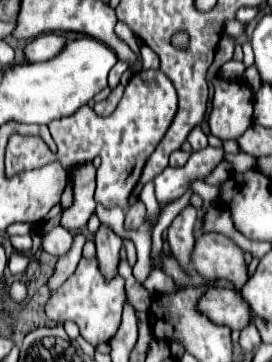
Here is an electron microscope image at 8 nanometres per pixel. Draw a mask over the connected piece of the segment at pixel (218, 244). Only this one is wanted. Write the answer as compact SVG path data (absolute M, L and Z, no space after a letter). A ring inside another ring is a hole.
M203 233L195 241L191 265L203 277L231 281L237 291L249 281L243 249L221 233Z

